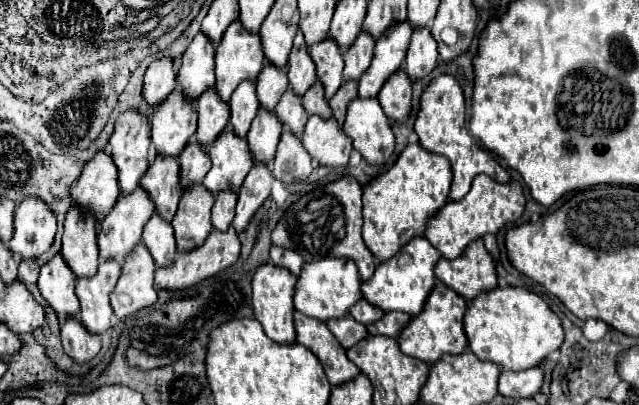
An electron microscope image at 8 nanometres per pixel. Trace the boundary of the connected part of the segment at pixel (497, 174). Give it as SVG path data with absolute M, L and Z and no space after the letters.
M439 76L435 78L429 88L421 96L421 108L415 118L415 132L419 134L419 144L427 152L435 152L445 156L451 166L453 166L453 182L451 182L451 192L449 200L461 200L467 196L471 182L477 174L489 174L497 182L511 182L511 176L507 170L503 170L497 160L485 152L477 140L469 134L465 126L467 118L467 106L465 106L465 96L459 86L459 82L453 76Z

